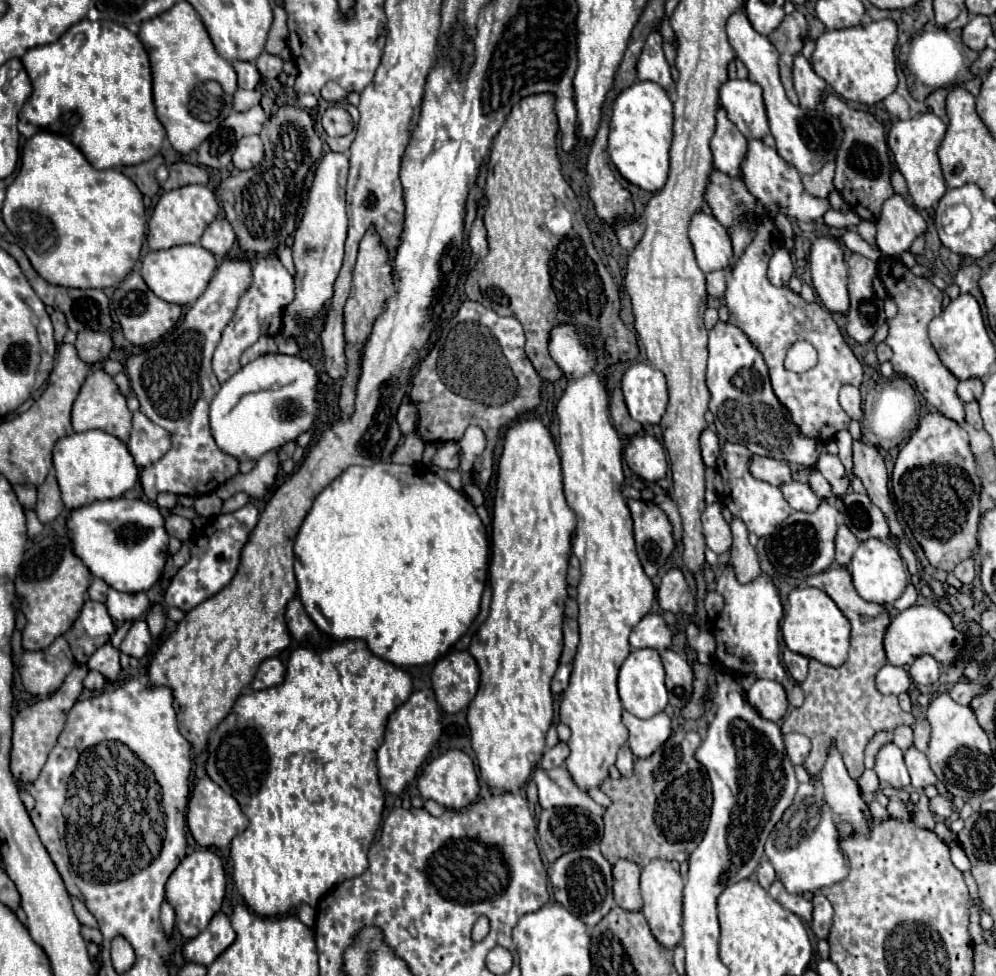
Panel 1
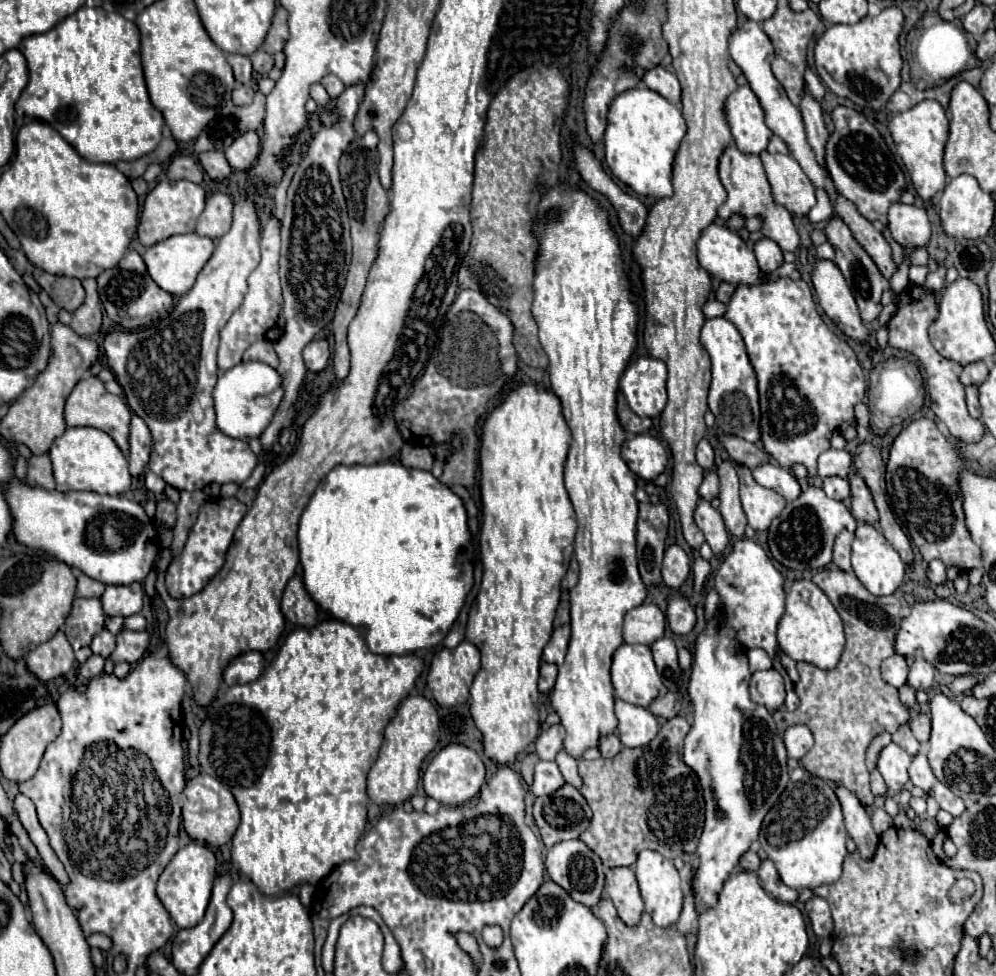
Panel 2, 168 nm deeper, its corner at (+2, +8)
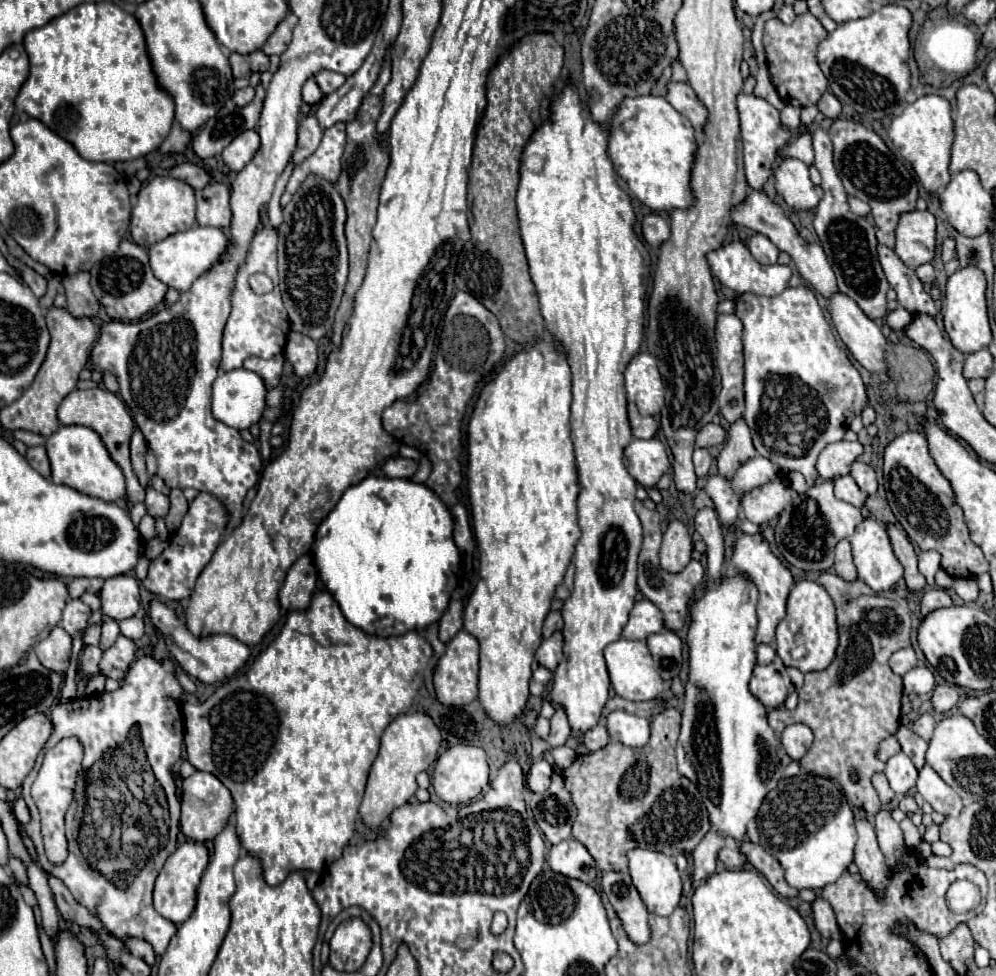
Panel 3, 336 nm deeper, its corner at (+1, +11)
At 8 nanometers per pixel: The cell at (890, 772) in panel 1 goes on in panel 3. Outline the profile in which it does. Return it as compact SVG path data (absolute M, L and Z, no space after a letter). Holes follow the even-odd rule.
M903 752L895 754L893 758L887 760L887 768L885 768L885 776L891 784L891 788L895 790L897 796L907 794L917 780L917 768L913 766L911 758L905 756Z

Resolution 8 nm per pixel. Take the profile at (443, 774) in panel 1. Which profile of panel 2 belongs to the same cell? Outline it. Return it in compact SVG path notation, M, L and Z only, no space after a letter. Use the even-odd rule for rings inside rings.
M452 743L452 745L446 745L440 753L436 753L430 759L430 763L428 763L428 767L422 775L422 785L424 785L426 795L436 799L438 803L442 803L442 805L462 805L466 801L470 801L474 795L478 795L484 779L486 779L484 763L476 755L476 751L472 751L464 745Z

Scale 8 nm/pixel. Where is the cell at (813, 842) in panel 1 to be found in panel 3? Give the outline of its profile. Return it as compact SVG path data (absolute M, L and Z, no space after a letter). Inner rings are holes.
M807 772L783 778L779 786L765 796L757 812L757 828L761 834L759 844L779 860L787 884L797 890L821 890L833 884L853 862L857 842L855 816L839 784L833 780Z

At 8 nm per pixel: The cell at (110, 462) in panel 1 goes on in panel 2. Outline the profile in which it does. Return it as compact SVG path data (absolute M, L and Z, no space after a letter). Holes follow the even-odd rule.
M68 427L48 451L54 467L56 491L96 491L108 495L120 495L130 489L132 477L128 471L128 459L114 443L110 435L96 427Z

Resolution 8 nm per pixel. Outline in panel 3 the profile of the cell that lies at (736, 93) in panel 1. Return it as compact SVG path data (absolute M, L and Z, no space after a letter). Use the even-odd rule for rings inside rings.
M739 94L737 108L741 116L741 138L743 138L743 152L745 152L747 184L755 190L761 190L765 182L769 180L769 176L773 174L777 150L783 148L791 140L791 134L781 130L779 112L763 98L757 98L753 94Z

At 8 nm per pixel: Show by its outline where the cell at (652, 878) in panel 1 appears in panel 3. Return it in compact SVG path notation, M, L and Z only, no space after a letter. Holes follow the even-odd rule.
M635 848L627 854L627 860L629 860L629 874L633 880L633 886L639 890L641 900L645 902L647 910L659 916L669 916L681 900L681 876L675 866L675 858L665 856L663 852L655 852L655 850Z

